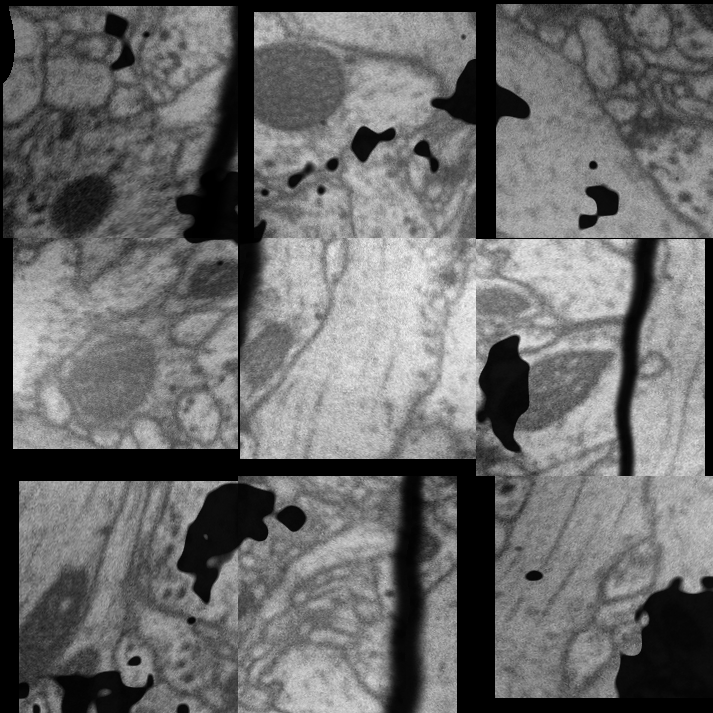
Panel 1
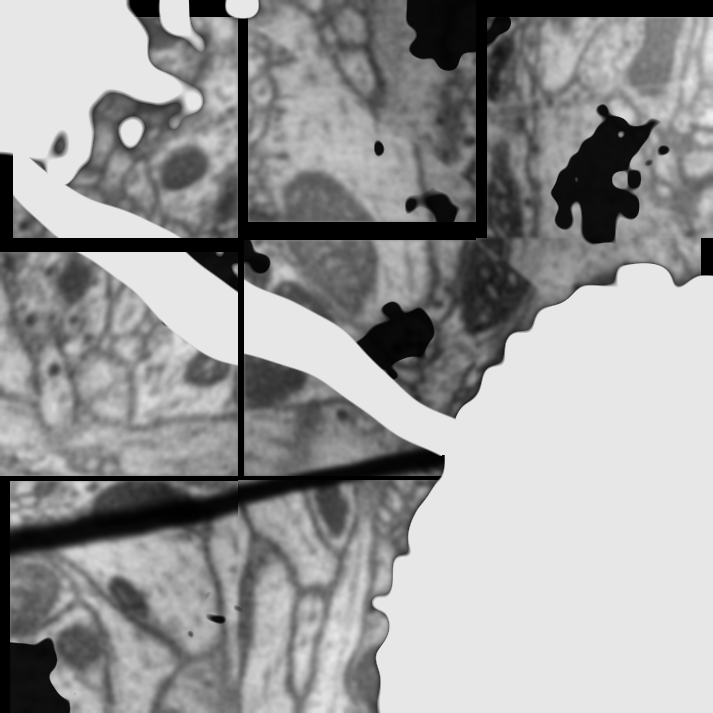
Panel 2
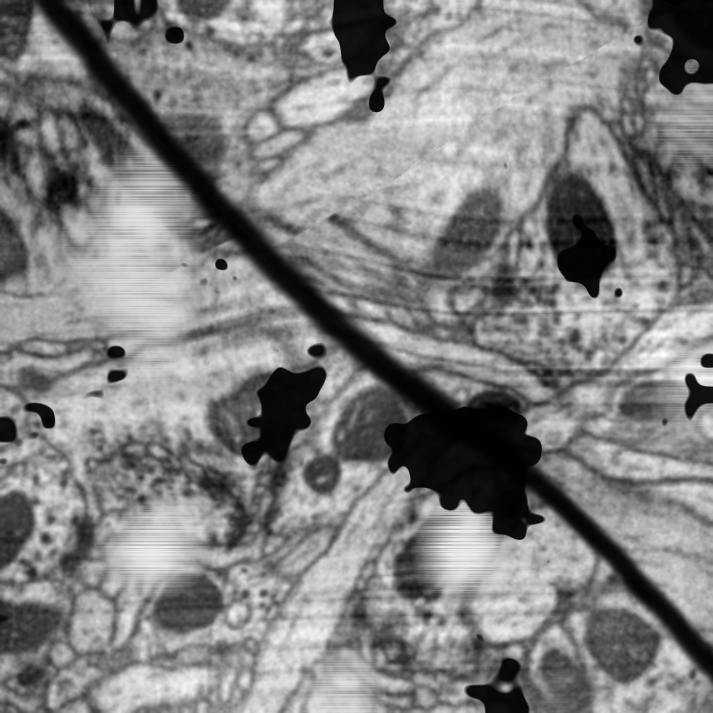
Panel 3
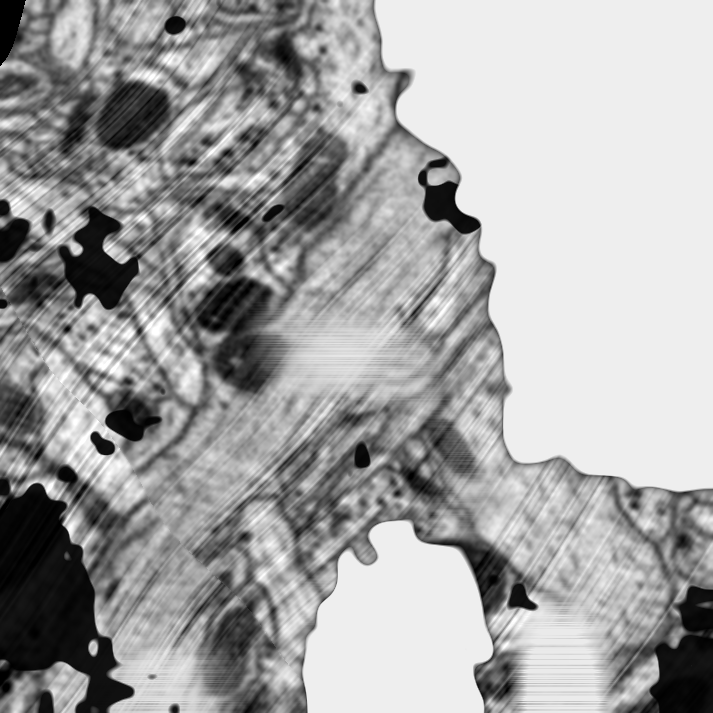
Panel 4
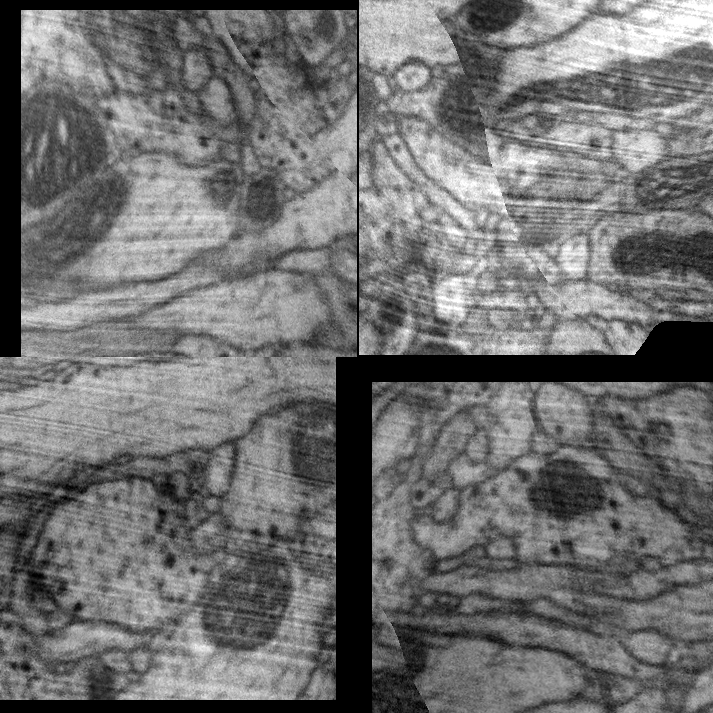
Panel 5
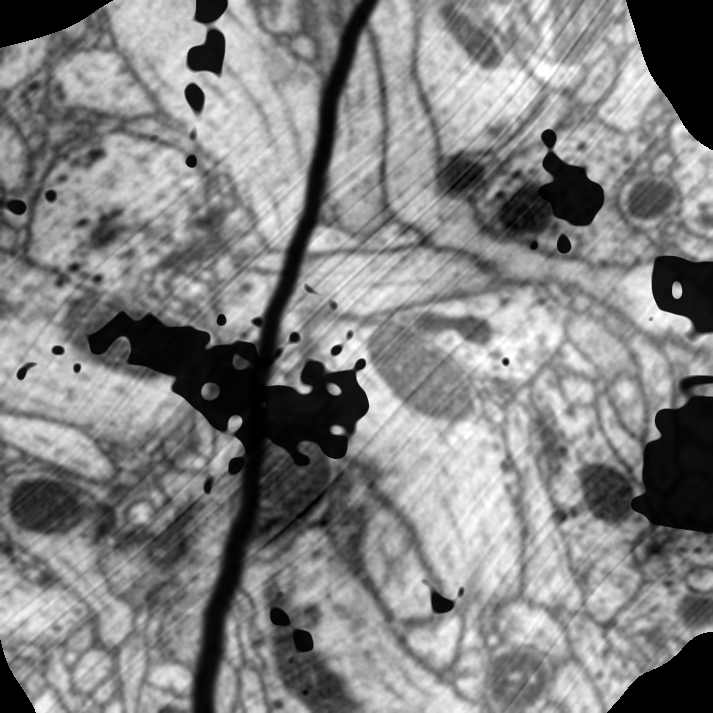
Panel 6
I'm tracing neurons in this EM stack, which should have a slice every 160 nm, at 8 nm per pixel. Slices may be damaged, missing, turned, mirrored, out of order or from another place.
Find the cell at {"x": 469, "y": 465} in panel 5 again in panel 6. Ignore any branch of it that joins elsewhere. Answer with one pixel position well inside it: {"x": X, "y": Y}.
{"x": 627, "y": 450}

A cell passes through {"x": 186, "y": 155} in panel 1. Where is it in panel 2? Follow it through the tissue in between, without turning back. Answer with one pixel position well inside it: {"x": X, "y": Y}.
{"x": 130, "y": 310}

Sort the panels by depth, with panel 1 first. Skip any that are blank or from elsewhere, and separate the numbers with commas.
1, 4, 3, 2, 6, 5

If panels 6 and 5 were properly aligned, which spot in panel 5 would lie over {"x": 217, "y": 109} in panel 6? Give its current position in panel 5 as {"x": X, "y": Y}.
{"x": 75, "y": 444}

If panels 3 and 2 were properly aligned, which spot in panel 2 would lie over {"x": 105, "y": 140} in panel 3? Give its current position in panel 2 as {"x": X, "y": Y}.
{"x": 521, "y": 90}

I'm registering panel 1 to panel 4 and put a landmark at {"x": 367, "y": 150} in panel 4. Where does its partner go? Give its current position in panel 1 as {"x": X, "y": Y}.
{"x": 305, "y": 341}

